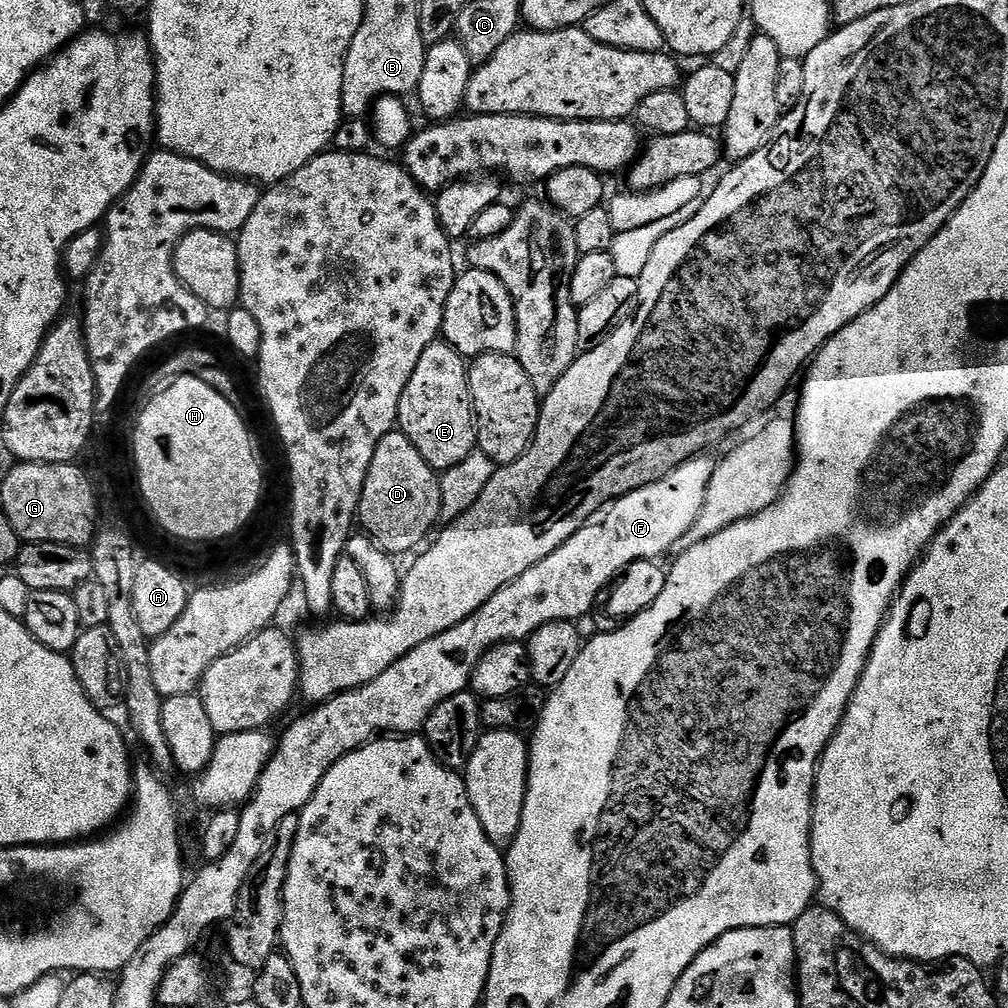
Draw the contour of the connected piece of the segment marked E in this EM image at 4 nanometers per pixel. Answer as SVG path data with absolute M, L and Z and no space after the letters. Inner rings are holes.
M437 338L422 350L406 390L402 390L402 402L398 402L399 431L414 442L418 454L437 474L443 474L458 466L477 447L476 414L472 411L472 391L468 385L470 364L465 357L448 345L447 340Z

